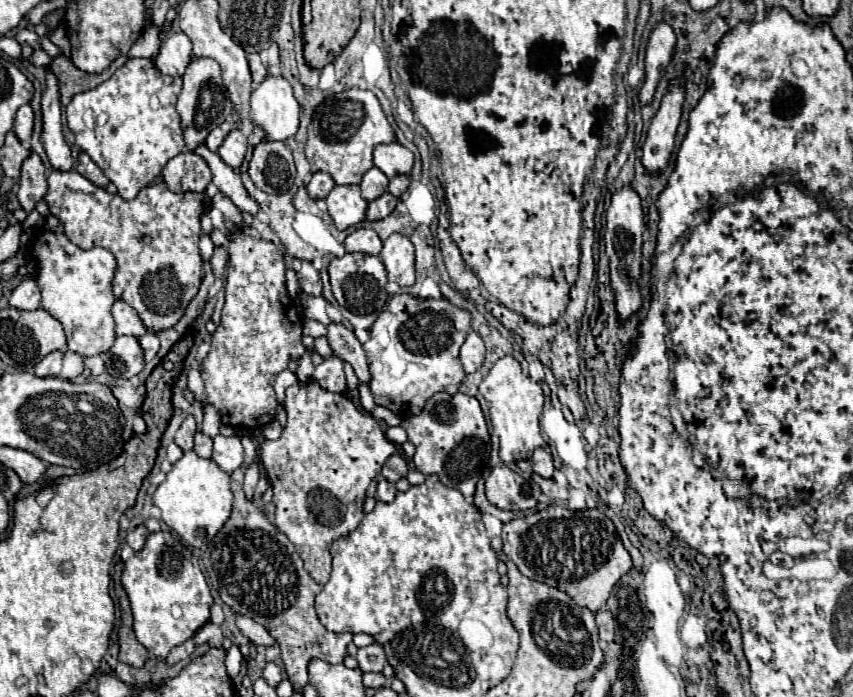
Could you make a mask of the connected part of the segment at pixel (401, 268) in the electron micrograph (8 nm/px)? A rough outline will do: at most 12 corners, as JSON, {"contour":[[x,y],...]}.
{"contour":[[394,233],[380,259],[388,281],[414,285],[414,245]]}

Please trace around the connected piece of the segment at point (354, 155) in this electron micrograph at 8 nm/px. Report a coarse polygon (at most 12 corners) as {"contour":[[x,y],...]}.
{"contour":[[372,91],[326,97],[306,157],[336,185],[360,183],[394,129]]}

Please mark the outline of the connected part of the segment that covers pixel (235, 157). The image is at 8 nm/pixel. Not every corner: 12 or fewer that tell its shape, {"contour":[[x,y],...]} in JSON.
{"contour":[[232,129],[218,149],[222,161],[238,169],[248,141],[242,129]]}

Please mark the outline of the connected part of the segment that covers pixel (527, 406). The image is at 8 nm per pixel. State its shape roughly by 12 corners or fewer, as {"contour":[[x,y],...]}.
{"contour":[[512,355],[478,389],[506,465],[544,447],[542,387]]}

